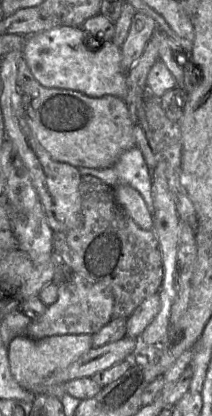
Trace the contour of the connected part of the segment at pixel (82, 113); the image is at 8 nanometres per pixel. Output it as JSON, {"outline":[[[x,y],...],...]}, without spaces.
{"outline":[[[23,58],[18,62],[17,86],[22,97],[24,116],[34,137],[55,161],[79,169],[104,169],[113,166],[125,151],[136,145],[129,107],[125,100],[117,96],[94,98],[75,90],[44,87],[34,78]]]}

